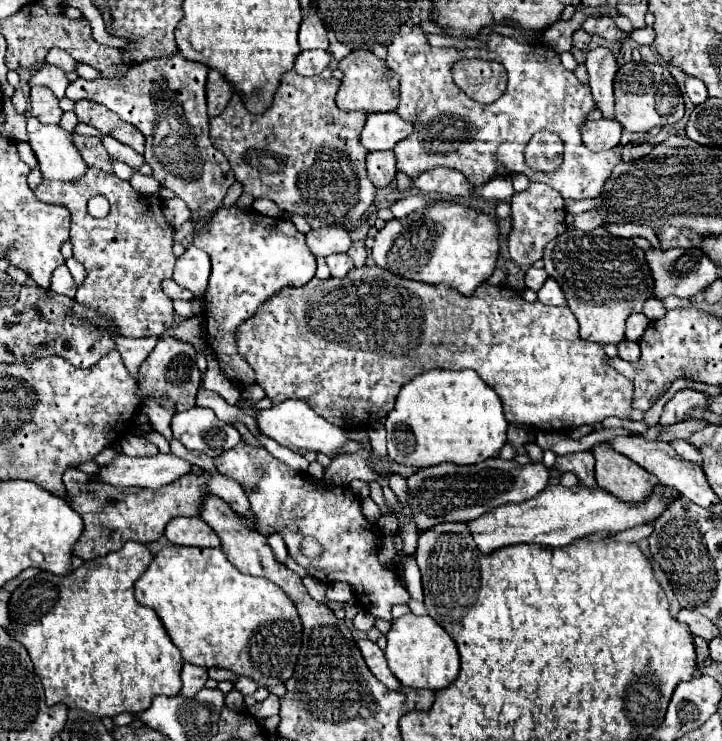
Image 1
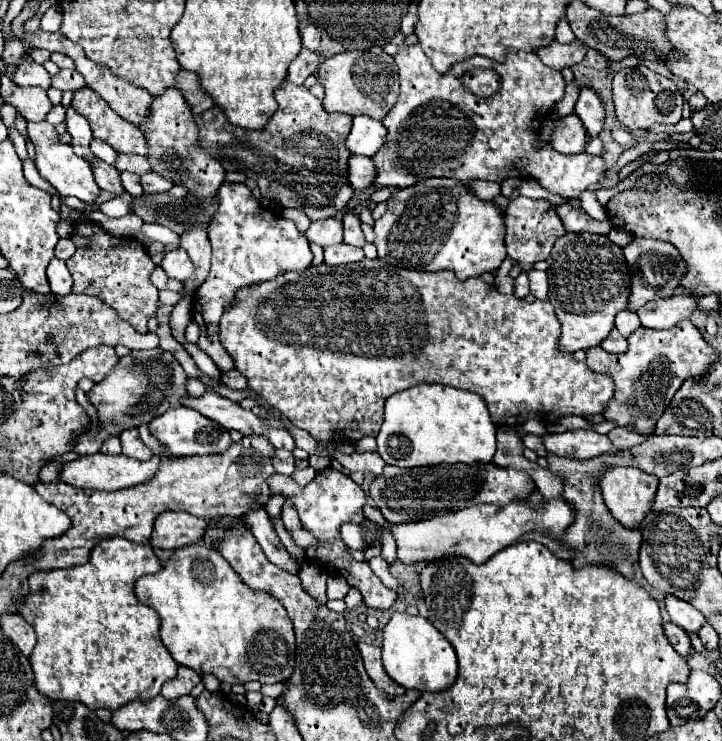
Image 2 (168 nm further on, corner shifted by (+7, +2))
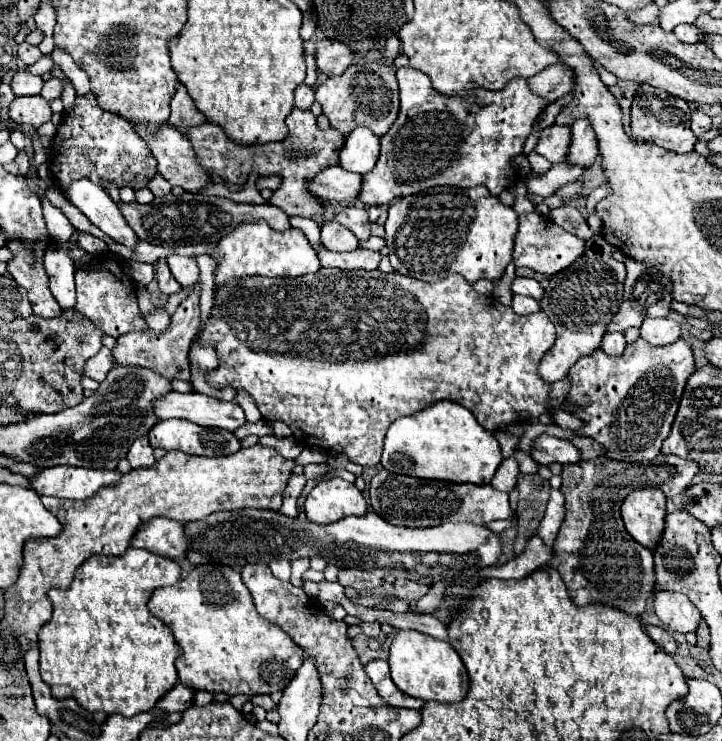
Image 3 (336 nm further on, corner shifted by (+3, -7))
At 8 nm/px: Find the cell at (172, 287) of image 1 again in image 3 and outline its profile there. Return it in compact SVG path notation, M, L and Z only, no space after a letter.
M159 258L159 260L157 260L155 270L157 270L157 282L159 282L159 290L161 290L161 292L165 292L165 294L175 294L175 292L181 290L181 284L173 278L173 274L171 274L165 258Z

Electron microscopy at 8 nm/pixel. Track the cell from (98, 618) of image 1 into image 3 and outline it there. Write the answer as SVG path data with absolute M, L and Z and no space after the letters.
M127 548L127 552L121 556L99 556L99 554L89 556L81 564L81 568L75 572L69 590L49 590L49 598L53 602L53 618L39 630L39 652L41 652L39 670L41 670L43 682L47 682L51 686L53 696L55 698L75 698L89 712L105 712L105 714L121 714L121 716L135 716L139 712L149 712L151 708L155 708L157 700L161 700L177 684L175 660L181 654L181 648L177 646L177 642L175 642L173 634L167 630L167 626L147 610L147 602L157 588L171 586L173 582L179 580L179 576L181 576L181 566L175 560L165 558L165 556L157 556L149 550Z

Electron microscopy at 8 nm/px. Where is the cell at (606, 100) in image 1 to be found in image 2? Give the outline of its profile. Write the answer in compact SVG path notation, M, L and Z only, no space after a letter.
M581 87L581 95L575 103L575 113L583 121L589 137L597 137L605 121L605 105L591 87Z

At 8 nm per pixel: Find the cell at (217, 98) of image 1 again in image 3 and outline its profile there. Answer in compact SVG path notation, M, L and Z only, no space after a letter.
M179 86L171 100L169 124L173 128L193 128L193 126L201 126L203 122L205 122L205 116L195 108L185 86Z

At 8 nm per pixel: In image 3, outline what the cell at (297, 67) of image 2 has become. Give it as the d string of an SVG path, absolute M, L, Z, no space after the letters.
M307 84L297 86L297 90L295 90L295 106L297 106L299 110L309 110L309 108L313 106L313 102L315 102L315 92L313 92L313 88L309 88Z

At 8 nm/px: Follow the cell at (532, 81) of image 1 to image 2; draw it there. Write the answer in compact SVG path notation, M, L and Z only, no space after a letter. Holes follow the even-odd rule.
M401 43L393 59L399 67L401 91L399 91L399 101L383 119L383 125L389 129L385 145L373 157L377 165L377 179L375 179L377 187L405 189L427 177L449 177L455 181L483 179L495 183L501 183L509 177L517 179L533 177L549 193L569 199L569 197L579 197L583 191L591 189L605 175L607 165L603 157L593 157L589 153L563 155L557 153L551 145L539 147L541 119L555 107L557 101L563 99L565 79L561 71L543 65L535 53L511 51L505 55L505 63L497 63L487 57L475 55L467 57L461 63L451 65L451 69L443 75L431 67L429 57L425 57L423 49L417 43L415 45ZM473 67L487 67L501 75L501 89L493 97L479 99L473 93L467 93L467 89L461 85L461 75Z

